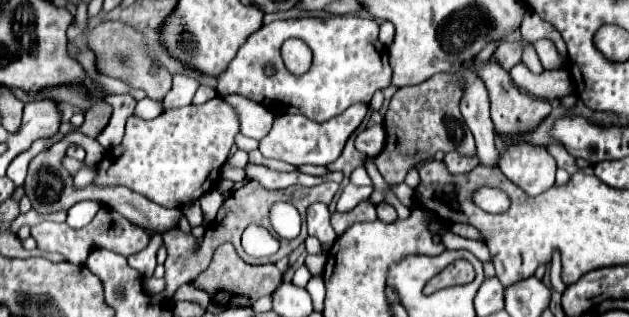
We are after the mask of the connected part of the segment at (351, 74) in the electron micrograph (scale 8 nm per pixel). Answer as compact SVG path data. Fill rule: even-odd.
M307 16L277 20L253 32L219 78L217 94L223 96L237 92L249 100L261 102L275 116L295 110L321 124L339 116L357 102L369 104L373 94L389 84L391 68L387 60L387 46L381 46L379 42L379 24L375 20L361 16ZM287 38L301 38L313 50L313 64L303 76L293 76L283 66L281 44ZM265 66L273 66L275 74L267 76Z

